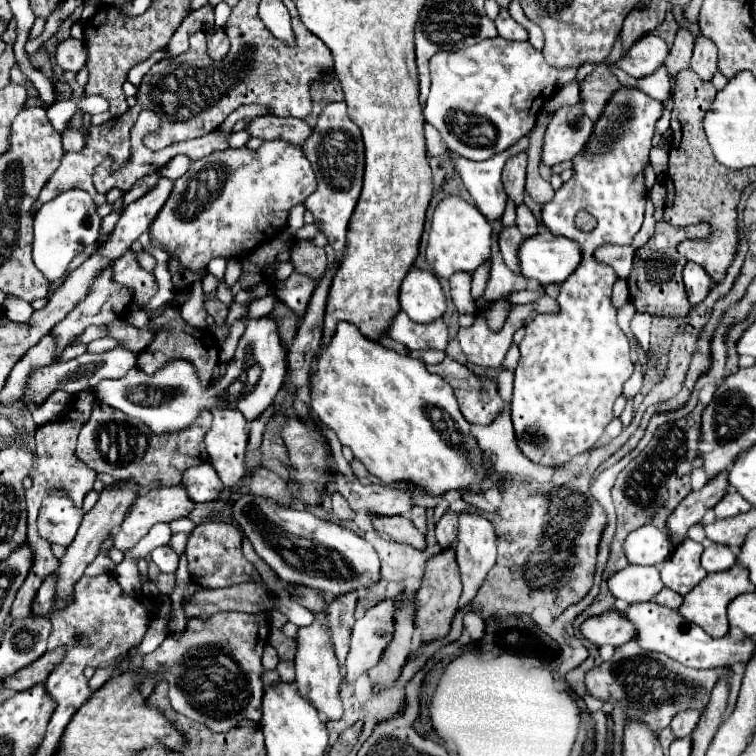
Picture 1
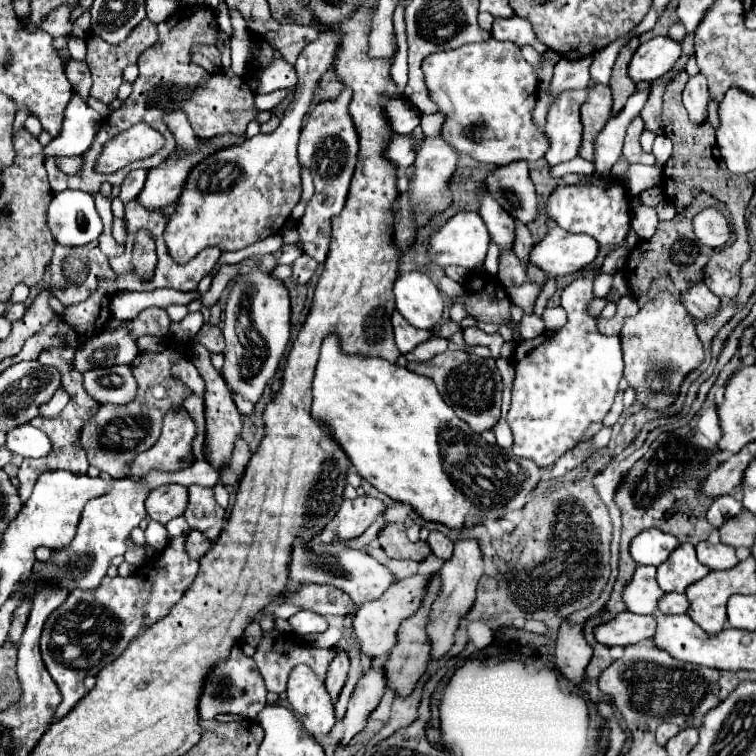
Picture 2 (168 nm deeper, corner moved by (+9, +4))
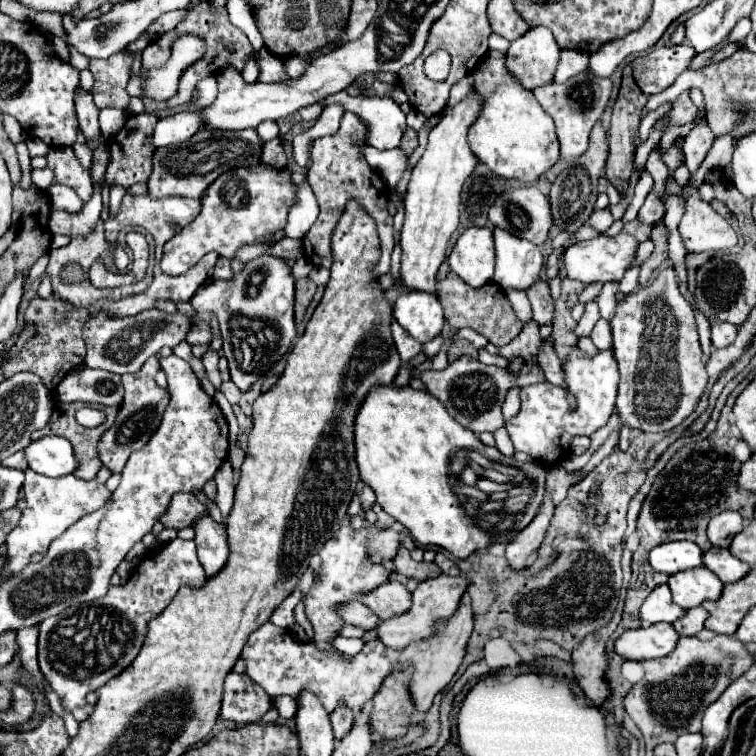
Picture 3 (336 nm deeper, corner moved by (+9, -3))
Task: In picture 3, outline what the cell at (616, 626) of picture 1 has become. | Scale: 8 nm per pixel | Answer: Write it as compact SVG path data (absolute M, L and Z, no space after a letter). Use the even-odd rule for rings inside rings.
M653 624L623 632L615 642L615 652L627 660L665 658L677 646L679 634L671 624Z

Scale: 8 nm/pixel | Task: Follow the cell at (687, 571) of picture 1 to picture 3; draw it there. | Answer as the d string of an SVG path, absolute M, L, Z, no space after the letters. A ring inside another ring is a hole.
M705 566L677 572L669 578L669 588L673 592L673 602L683 610L701 606L705 600L719 600L723 592L723 582L713 576Z

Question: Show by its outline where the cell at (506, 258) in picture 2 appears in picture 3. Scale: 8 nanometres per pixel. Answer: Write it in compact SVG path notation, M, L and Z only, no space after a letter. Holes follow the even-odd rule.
M507 290L507 298L511 300L511 306L517 314L517 318L525 324L525 322L531 322L533 320L533 314L531 314L531 304L527 300L527 294L525 292L517 292L517 290Z

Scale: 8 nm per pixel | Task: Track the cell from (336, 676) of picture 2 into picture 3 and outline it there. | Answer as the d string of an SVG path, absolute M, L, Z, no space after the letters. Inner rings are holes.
M343 706L337 708L337 710L333 712L333 716L331 716L331 724L333 724L333 734L335 734L335 738L341 740L345 734L349 734L353 722L355 722L355 716L353 716L347 708L343 708Z

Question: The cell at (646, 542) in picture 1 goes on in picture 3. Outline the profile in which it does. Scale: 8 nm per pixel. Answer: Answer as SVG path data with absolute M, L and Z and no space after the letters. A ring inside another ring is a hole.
M665 542L651 550L649 560L657 572L671 576L681 570L703 566L703 550L693 542Z

